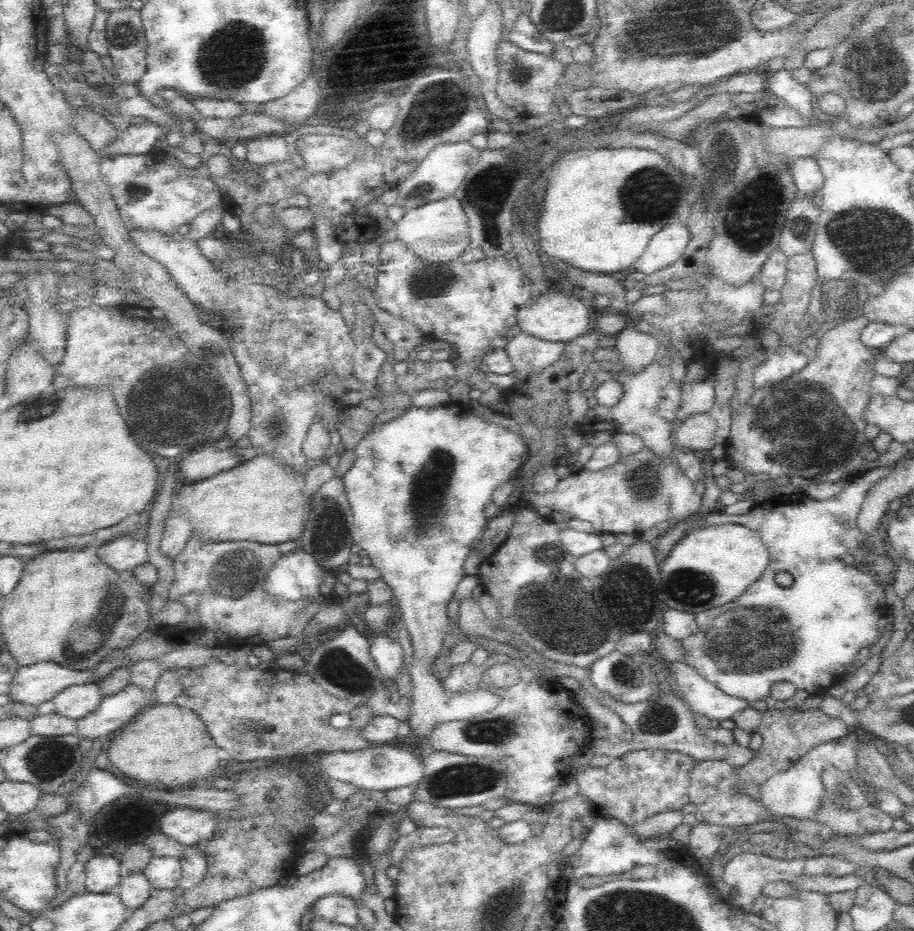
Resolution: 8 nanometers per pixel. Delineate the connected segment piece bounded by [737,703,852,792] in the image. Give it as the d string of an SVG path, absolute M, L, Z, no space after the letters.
M791 703L784 709L763 708L762 720L758 724L758 733L762 735L763 744L756 751L755 760L737 770L737 788L745 792L748 784L760 787L760 784L766 782L770 776L774 776L776 772L788 770L814 746L838 740L851 732L843 720L832 718L819 708L799 711L797 706Z

